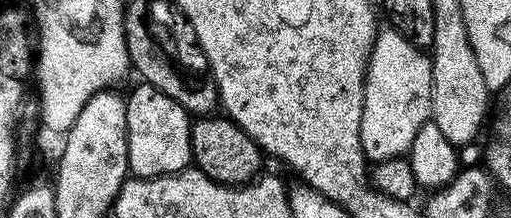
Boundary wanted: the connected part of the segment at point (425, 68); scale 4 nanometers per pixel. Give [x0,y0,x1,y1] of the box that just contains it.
[360,28,433,163]

